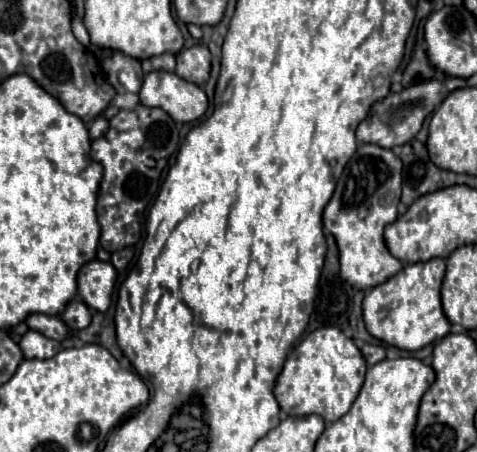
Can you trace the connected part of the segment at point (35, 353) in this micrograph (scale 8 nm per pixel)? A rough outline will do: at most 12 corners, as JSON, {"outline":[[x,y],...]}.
{"outline":[[36,330],[18,342],[24,358],[50,358],[60,344]]}

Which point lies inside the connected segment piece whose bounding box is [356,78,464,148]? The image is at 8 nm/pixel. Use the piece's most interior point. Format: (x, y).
(393, 122)

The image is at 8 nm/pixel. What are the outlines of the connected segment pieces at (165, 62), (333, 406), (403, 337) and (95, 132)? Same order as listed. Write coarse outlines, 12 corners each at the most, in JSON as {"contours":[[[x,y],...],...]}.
{"contours":[[[165,53],[141,61],[142,71],[174,72],[176,58]],[[338,328],[288,354],[274,392],[288,416],[350,410],[366,360]],[[446,262],[406,264],[368,290],[364,322],[416,352],[452,326],[440,302]],[[100,116],[88,128],[90,138],[96,140],[106,132],[108,120]]]}

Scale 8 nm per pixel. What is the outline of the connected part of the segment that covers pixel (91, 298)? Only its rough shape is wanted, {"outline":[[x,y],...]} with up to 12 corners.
{"outline":[[92,260],[78,272],[78,294],[90,308],[106,312],[116,270]]}

